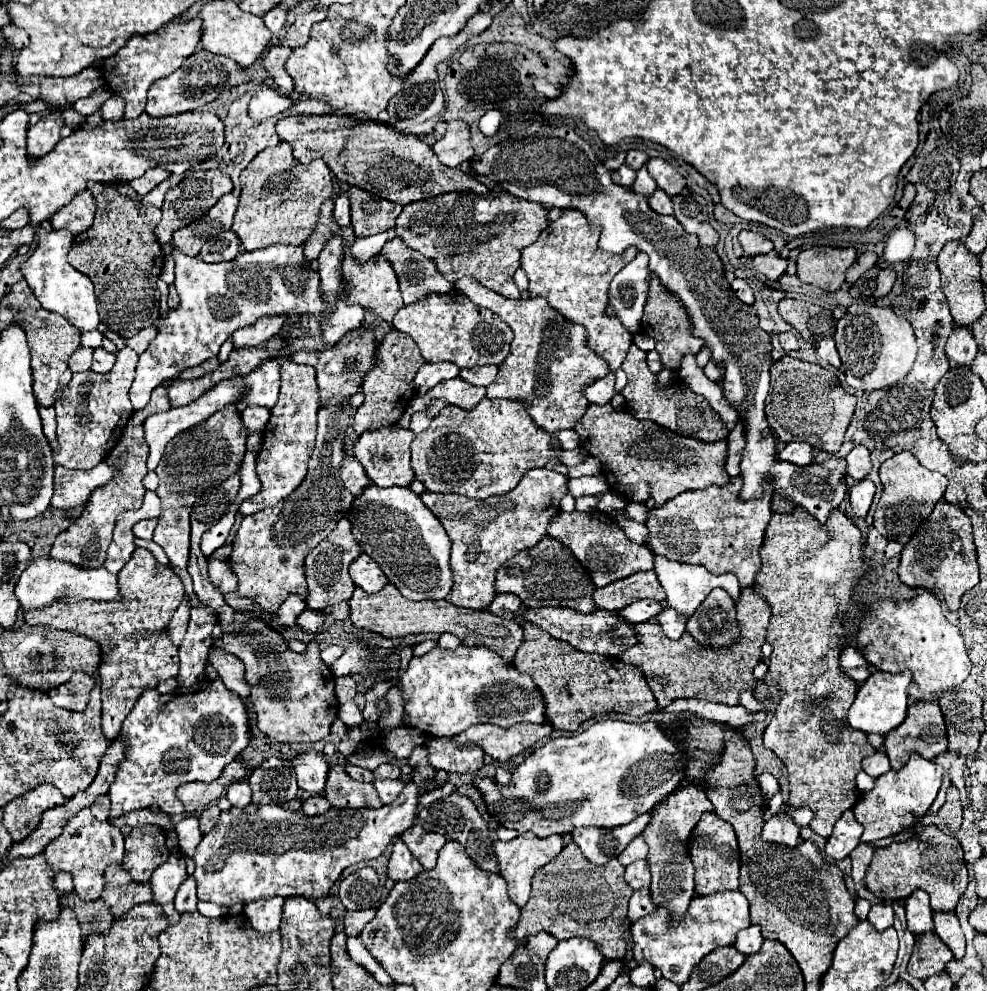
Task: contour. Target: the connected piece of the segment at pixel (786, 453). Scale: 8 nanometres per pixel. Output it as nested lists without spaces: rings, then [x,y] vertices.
[[[788,442],[780,450],[778,458],[790,464],[796,464],[796,466],[808,466],[814,460],[814,448],[806,442]]]

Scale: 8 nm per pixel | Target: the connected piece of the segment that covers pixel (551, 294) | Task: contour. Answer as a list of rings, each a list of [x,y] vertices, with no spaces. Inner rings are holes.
[[[564,210],[556,222],[548,224],[534,244],[522,250],[522,268],[528,276],[530,296],[546,298],[552,308],[562,312],[562,316],[584,324],[588,346],[608,362],[612,372],[616,372],[628,354],[632,334],[626,332],[616,316],[606,314],[608,284],[628,262],[634,260],[638,250],[628,248],[622,254],[602,252],[598,248],[598,238],[600,230],[590,230],[588,220],[580,210]]]

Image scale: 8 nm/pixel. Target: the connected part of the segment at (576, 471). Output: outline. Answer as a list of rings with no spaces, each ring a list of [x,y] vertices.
[[[586,456],[586,460],[578,466],[568,468],[566,478],[580,478],[580,476],[596,476],[600,474],[600,464],[598,460],[594,460],[594,456]]]

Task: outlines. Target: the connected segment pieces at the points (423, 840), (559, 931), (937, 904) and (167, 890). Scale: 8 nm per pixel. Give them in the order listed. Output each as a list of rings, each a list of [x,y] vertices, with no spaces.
[[[414,824],[402,834],[404,844],[410,848],[410,852],[424,864],[424,870],[432,870],[438,860],[438,852],[446,844],[446,838],[436,832],[426,832],[422,826]]]
[[[568,842],[562,852],[544,868],[540,868],[532,880],[532,894],[522,908],[522,918],[512,936],[524,938],[538,934],[540,930],[564,938],[590,938],[604,952],[606,960],[622,960],[628,952],[624,934],[630,930],[626,916],[632,888],[624,880],[624,866],[612,858],[604,864],[592,864],[584,858],[576,842]]]
[[[924,826],[906,842],[892,842],[886,848],[876,848],[874,858],[866,870],[864,886],[880,900],[894,902],[908,898],[916,888],[928,892],[932,910],[954,910],[968,884],[968,870],[964,864],[964,850],[954,836],[944,834],[936,826]]]
[[[172,854],[162,866],[158,866],[152,874],[152,892],[154,892],[154,902],[160,904],[170,920],[170,924],[180,920],[180,914],[174,908],[174,896],[182,880],[186,878],[186,862],[184,856]]]

